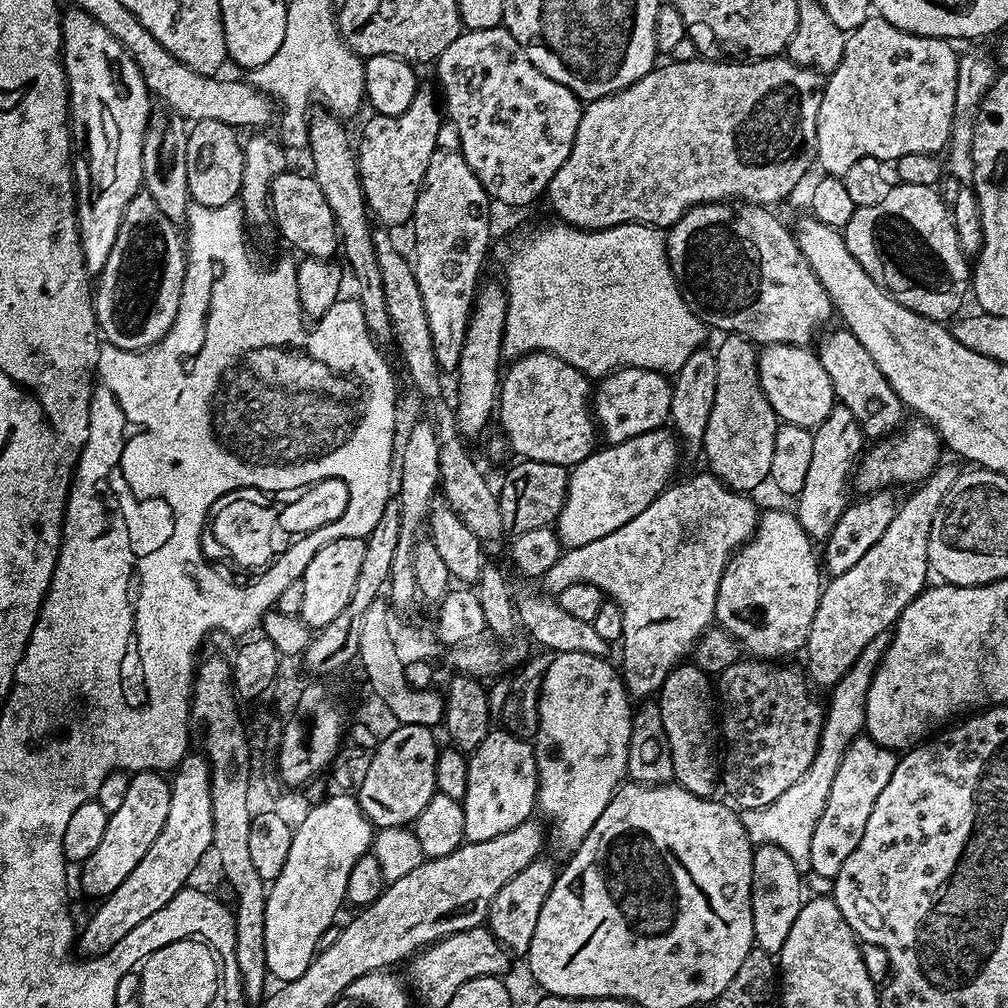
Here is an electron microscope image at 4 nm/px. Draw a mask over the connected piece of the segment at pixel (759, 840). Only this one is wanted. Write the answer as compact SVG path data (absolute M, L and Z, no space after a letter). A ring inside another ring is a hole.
M844 676L831 689L832 702L826 706L824 728L820 732L820 745L816 751L814 762L786 794L778 794L774 802L765 808L743 809L744 829L753 845L777 844L796 863L801 874L812 872L810 862L810 838L814 838L814 826L818 826L818 818L826 806L826 798L830 794L830 786L834 782L834 774L838 774L838 766L842 762L848 745L861 735L864 728L864 708L868 704L868 692L848 692L848 677Z

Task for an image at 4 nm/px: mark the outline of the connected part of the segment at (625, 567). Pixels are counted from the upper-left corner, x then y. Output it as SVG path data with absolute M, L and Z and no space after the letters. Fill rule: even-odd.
M711 474L692 476L681 484L675 484L665 488L650 502L650 506L646 506L646 510L642 510L642 514L618 526L618 530L602 538L594 538L594 542L586 542L586 546L561 551L558 562L554 562L554 566L550 566L542 577L545 593L558 594L566 590L568 584L590 582L601 588L605 597L615 600L621 608L624 619L622 679L632 698L648 698L659 693L664 679L691 653L701 634L708 631L716 614L716 595L724 568L756 529L758 507L751 495L733 492ZM686 588L690 588L688 592L692 592L694 598L684 606L682 602L676 602L676 596L682 596Z

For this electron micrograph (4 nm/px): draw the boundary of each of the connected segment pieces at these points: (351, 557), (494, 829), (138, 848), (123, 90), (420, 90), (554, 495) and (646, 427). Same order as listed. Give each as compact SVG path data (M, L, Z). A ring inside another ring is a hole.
M359 536L338 538L334 542L326 542L310 558L310 566L306 566L302 577L303 593L299 617L309 630L319 630L332 622L352 601L358 582L358 574L362 558L366 553L366 544Z
M503 730L489 731L482 743L468 756L466 794L462 801L465 814L464 840L486 842L514 830L529 819L537 807L536 754L533 745Z
M156 770L137 772L129 779L126 798L118 810L110 813L108 825L102 837L102 842L83 863L79 865L80 888L88 896L103 898L109 896L122 882L126 882L130 870L142 862L142 854L150 850L154 838L162 830L166 822L166 814L170 814L171 783L163 780L161 773Z
M69 7L67 11L62 16L60 35L62 37L64 79L68 82L68 118L72 137L72 178L76 186L76 222L80 226L80 248L84 251L84 267L88 269L89 273L96 274L107 266L108 259L113 259L118 230L126 206L134 199L136 193L141 191L144 184L144 141L148 134L149 119L153 115L154 100L150 95L148 83L144 80L144 75L136 64L136 59L124 49L122 42L118 42L118 38L114 38L114 34L110 34L110 30L106 30L106 26L102 26L94 18L90 18L90 14L86 14L81 8Z
M421 83L419 87L416 89L416 93L414 94L414 102L410 104L410 110L406 110L400 116L377 116L375 114L369 115L369 120L365 122L364 129L360 132L360 144L358 140L358 151L356 152L356 166L360 170L360 185L362 186L362 190L364 191L364 198L368 201L368 206L373 217L376 216L381 220L379 222L384 226L391 226L390 224L404 224L413 219L416 203L418 202L418 194L420 193L420 187L422 186L422 178L426 174L426 166L430 162L430 154L434 154L438 151L438 144L436 144L436 139L440 136L440 116L442 120L442 104L438 99L438 92L435 87L432 88L428 84Z
M521 459L518 464L504 476L504 485L498 488L498 497L501 510L501 526L505 533L517 536L526 530L538 530L545 526L552 526L556 523L556 517L559 516L564 499L568 493L568 473L569 469L563 468L561 464L551 464L542 462L539 464L536 460Z
M618 368L609 372L595 385L590 396L590 411L599 435L609 445L621 444L647 432L665 427L671 406L672 384L663 372L649 368Z

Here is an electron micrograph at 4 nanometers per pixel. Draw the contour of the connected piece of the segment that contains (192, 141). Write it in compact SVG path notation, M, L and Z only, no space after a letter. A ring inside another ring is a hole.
M197 120L188 128L186 166L188 167L188 194L195 203L207 208L217 208L233 203L242 186L244 149L236 141L237 129L230 124Z

